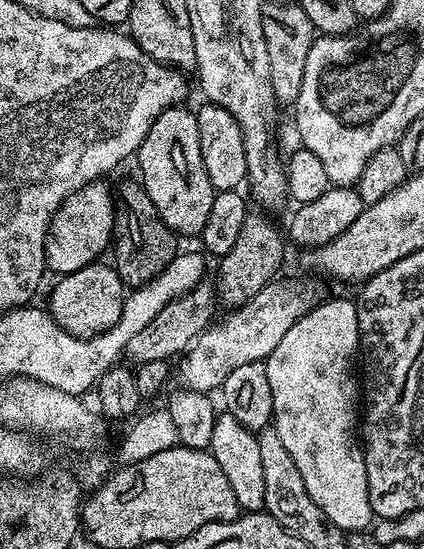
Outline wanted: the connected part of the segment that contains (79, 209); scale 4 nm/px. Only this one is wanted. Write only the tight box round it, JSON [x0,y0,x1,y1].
[46,181,116,276]

